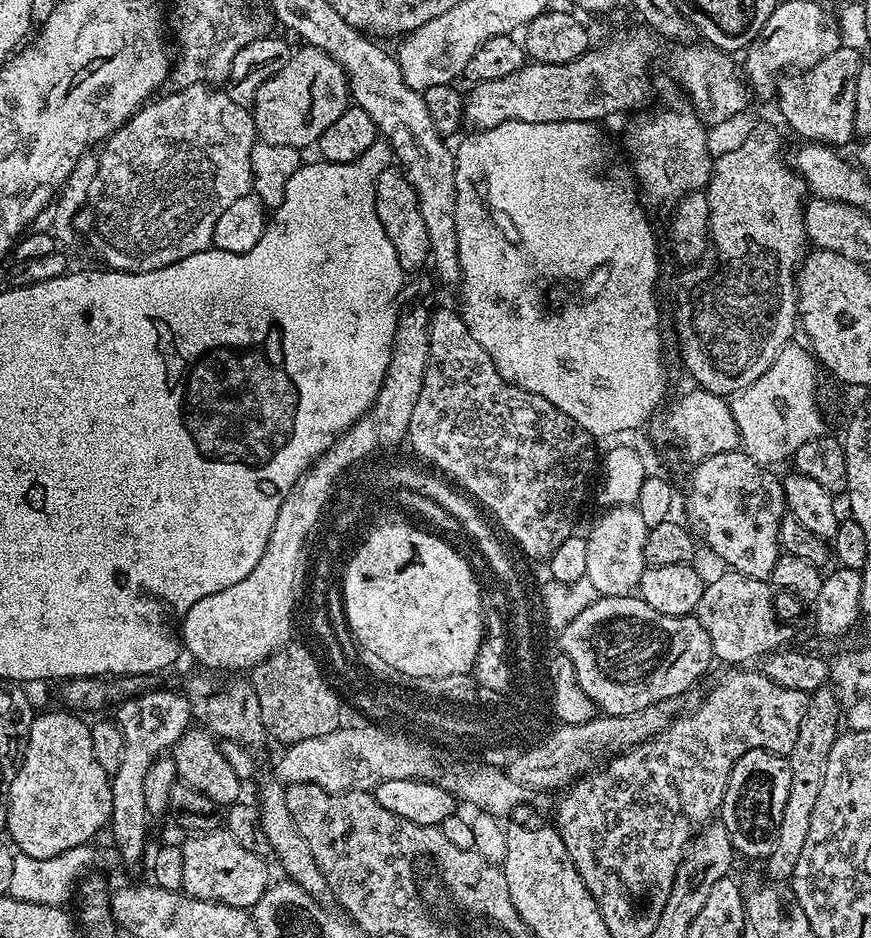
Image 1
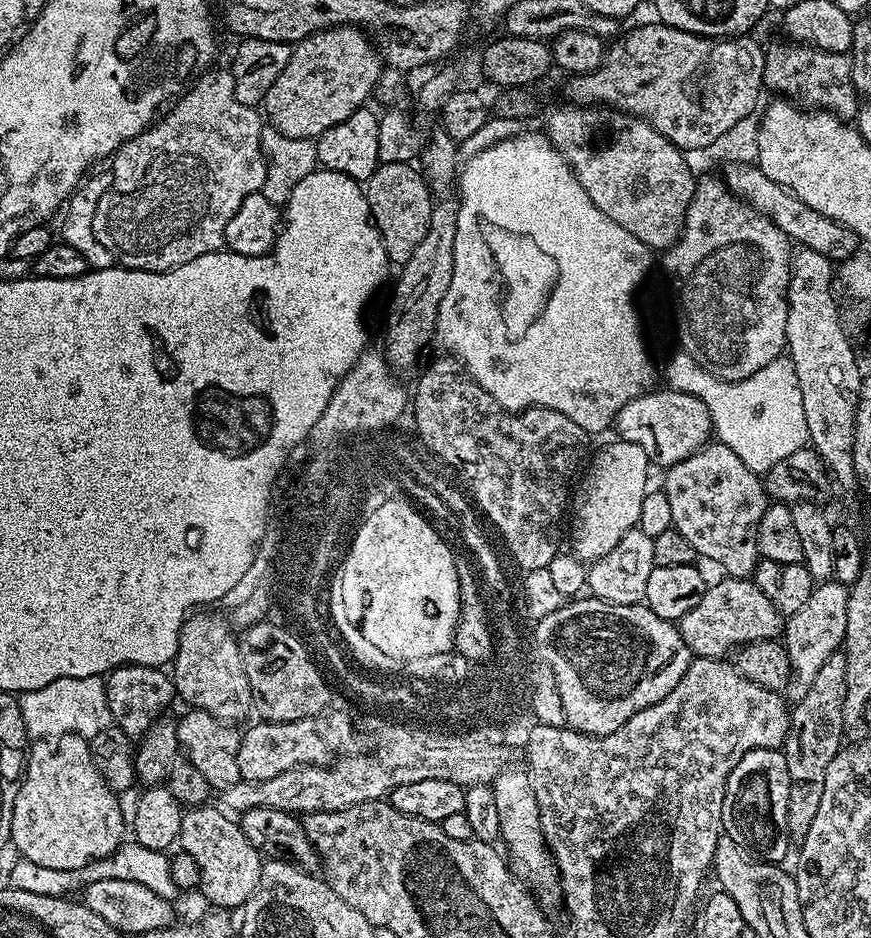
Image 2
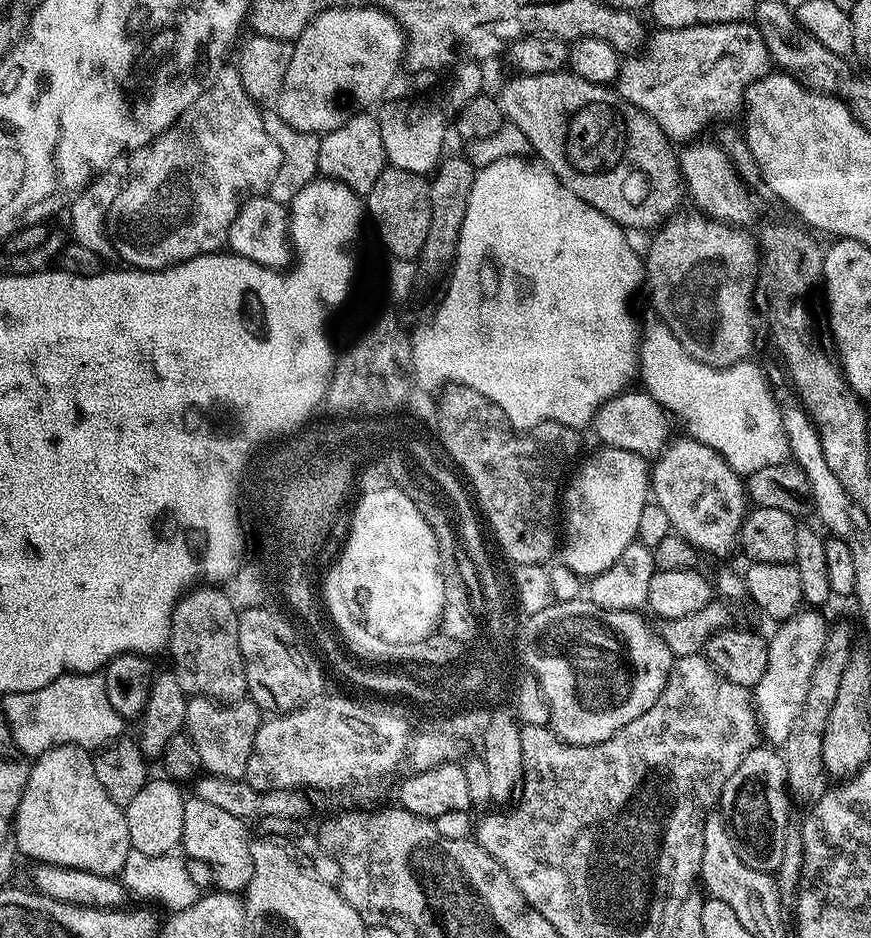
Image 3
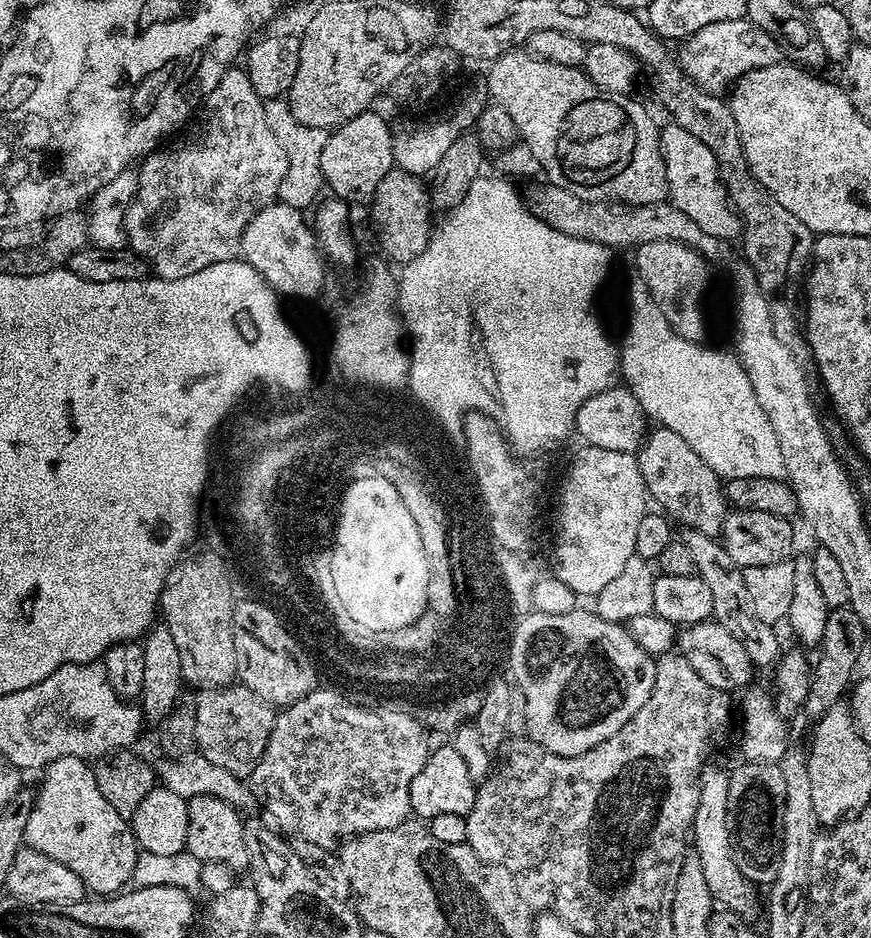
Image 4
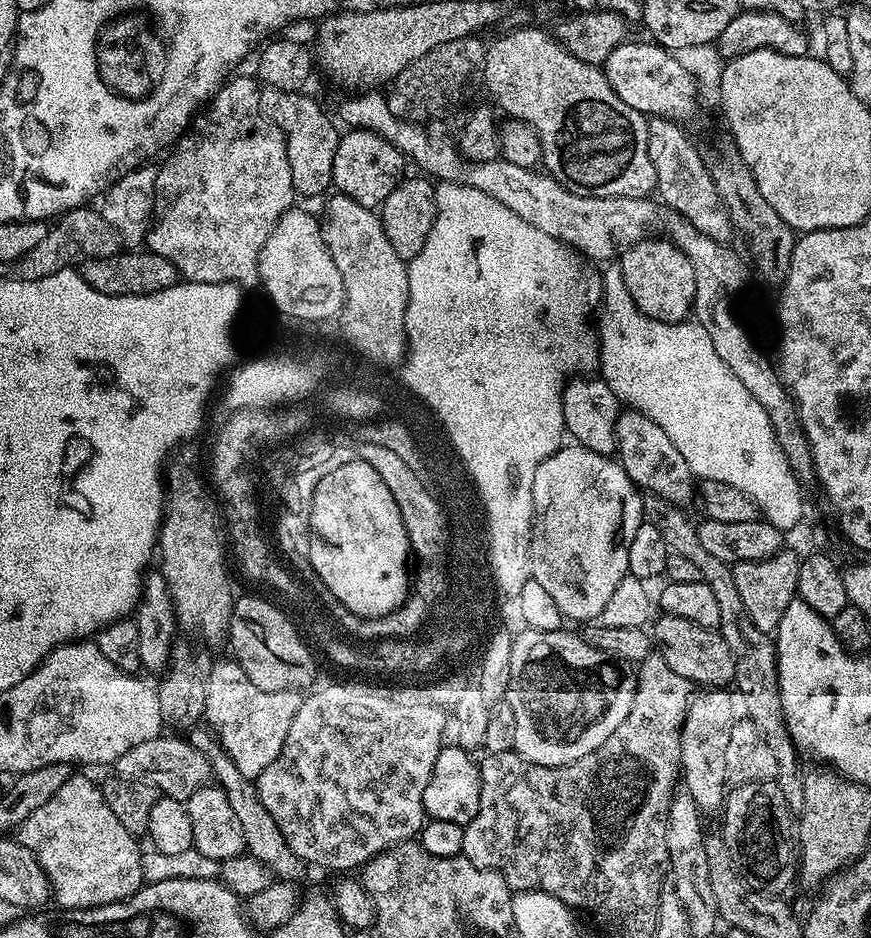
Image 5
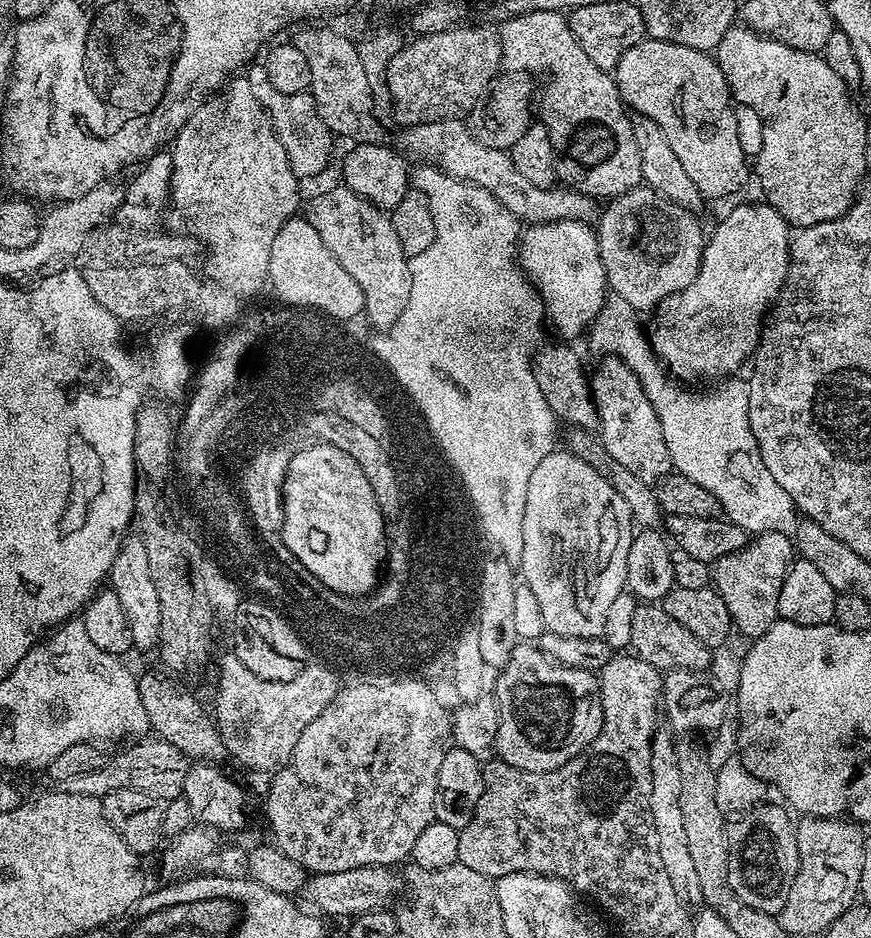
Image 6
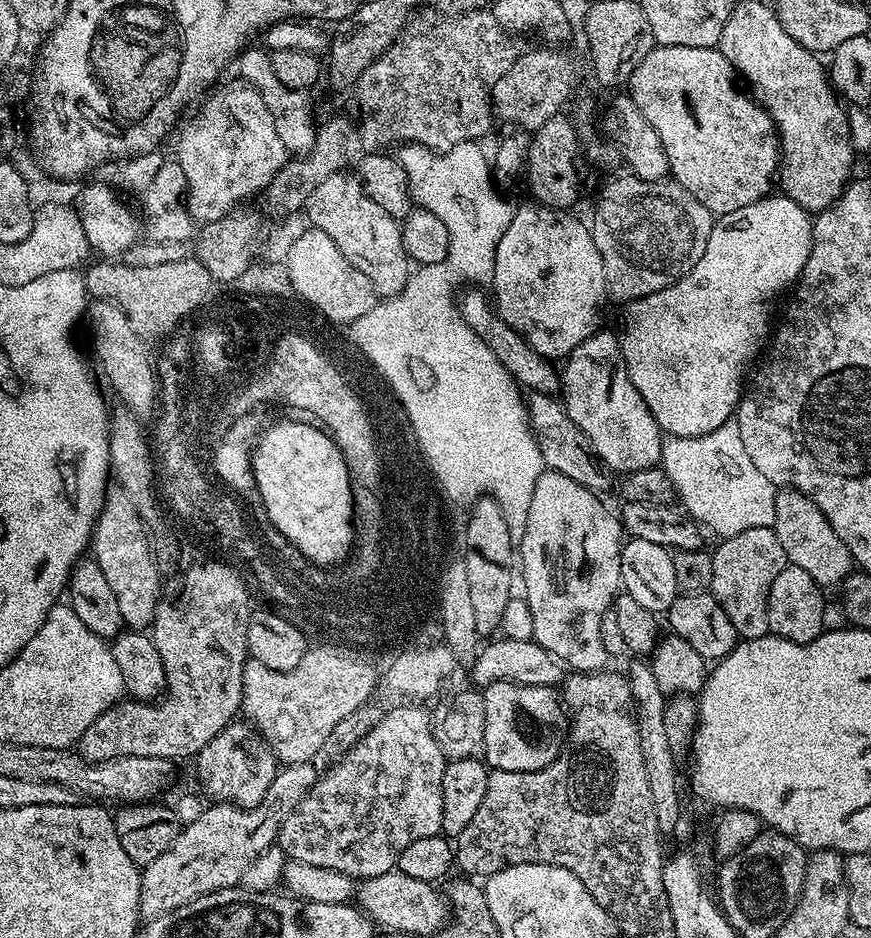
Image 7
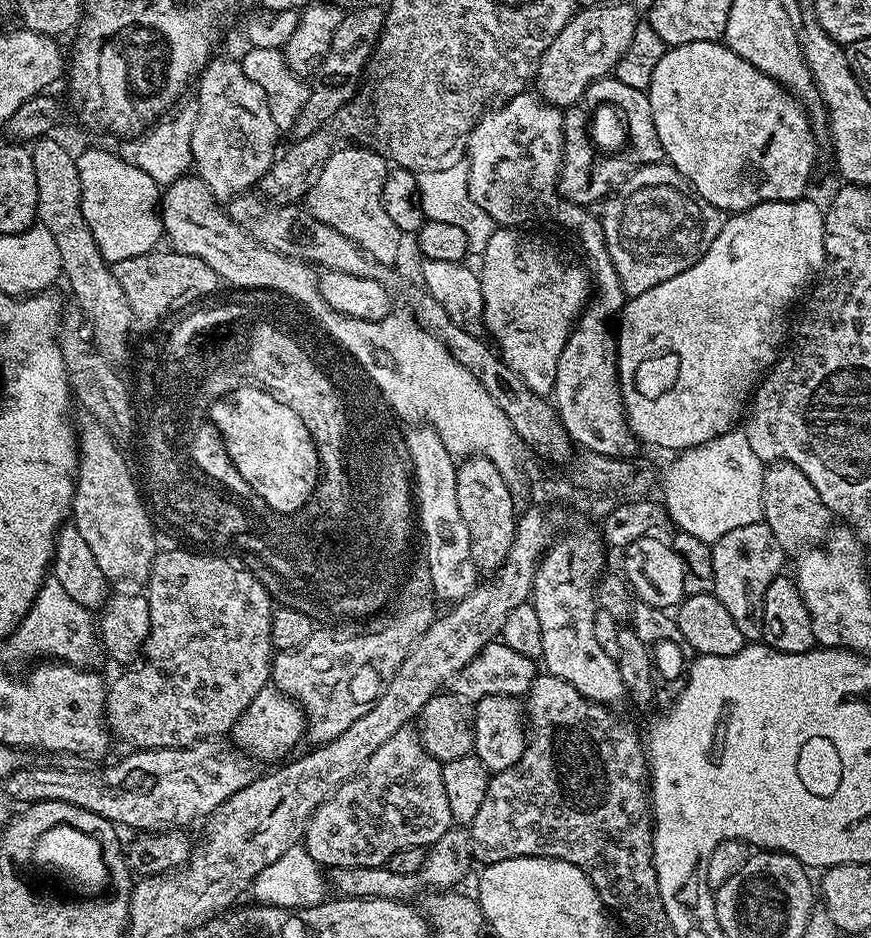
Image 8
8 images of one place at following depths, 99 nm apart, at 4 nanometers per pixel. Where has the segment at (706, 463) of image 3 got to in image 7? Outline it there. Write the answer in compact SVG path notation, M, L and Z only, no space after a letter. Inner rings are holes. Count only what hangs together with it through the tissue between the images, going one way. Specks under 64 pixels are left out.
M597 330L586 342L574 346L574 350L562 364L562 403L566 414L590 438L590 446L594 446L596 456L616 474L627 474L657 467L661 463L660 450L662 433L658 422L650 414L646 402L642 402L642 394L630 382L630 374L626 370L626 362L622 358L620 341L617 333Z

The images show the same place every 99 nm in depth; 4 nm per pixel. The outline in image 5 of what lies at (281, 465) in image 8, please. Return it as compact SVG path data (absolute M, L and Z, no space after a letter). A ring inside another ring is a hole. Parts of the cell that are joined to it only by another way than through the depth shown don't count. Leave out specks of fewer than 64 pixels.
M353 458L346 464L337 463L324 479L324 484L318 485L317 495L314 522L318 535L314 556L319 570L324 572L330 593L356 616L386 616L402 607L410 591L408 535L398 510L398 502L394 502L390 486L378 478L378 470L359 458Z

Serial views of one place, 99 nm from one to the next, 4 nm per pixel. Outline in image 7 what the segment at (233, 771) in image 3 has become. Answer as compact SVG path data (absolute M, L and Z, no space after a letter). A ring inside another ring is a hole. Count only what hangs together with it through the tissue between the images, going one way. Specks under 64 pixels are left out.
M326 646L330 648L312 648L305 651L302 662L294 666L294 670L279 672L262 666L262 662L249 659L244 665L244 702L242 716L251 724L272 747L281 765L307 764L312 755L332 736L332 731L343 725L345 718L351 712L365 707L369 703L372 691L378 688L378 672L375 672L364 660L351 656L340 646Z

